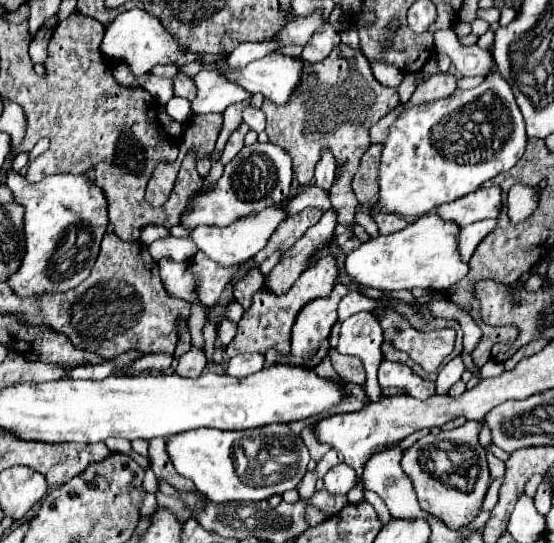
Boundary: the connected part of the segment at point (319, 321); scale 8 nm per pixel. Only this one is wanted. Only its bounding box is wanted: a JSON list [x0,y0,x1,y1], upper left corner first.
[265,283,349,369]

